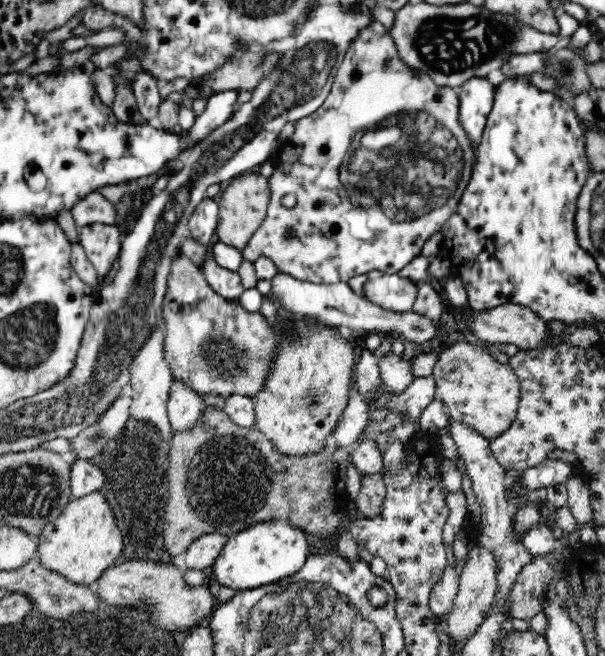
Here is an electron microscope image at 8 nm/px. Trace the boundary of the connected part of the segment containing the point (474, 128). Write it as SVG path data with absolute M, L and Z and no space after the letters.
M470 78L458 88L458 115L472 145L480 144L486 120L494 104L494 84L488 78Z

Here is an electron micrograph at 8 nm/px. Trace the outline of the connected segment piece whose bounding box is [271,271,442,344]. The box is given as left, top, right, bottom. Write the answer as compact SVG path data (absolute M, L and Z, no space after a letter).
M278 271L271 279L271 290L277 298L277 304L285 310L293 312L298 318L317 318L327 326L343 328L345 331L352 330L357 335L368 335L370 333L404 336L412 342L424 344L432 340L442 328L442 321L432 322L425 316L420 316L413 310L406 312L391 312L388 309L378 307L370 303L366 297L354 293L354 290L346 282L335 282L334 284L316 284L304 282Z

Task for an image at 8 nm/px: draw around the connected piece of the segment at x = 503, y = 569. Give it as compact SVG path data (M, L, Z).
M452 421L448 424L452 439L458 447L458 452L465 461L466 472L472 481L472 489L480 503L481 526L477 533L478 545L487 548L494 557L498 565L496 574L497 589L494 595L493 606L502 606L506 598L510 599L512 584L522 568L533 558L533 554L525 547L523 541L516 539L514 529L512 529L511 506L507 502L506 490L508 488L507 471L494 459L490 447L490 441L486 437L476 433L474 428L468 427L460 422Z

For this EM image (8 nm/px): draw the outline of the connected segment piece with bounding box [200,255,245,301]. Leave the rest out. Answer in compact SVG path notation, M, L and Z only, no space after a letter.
M210 255L204 259L200 269L216 293L226 297L228 301L238 299L245 290L242 287L242 283L240 283L238 273L222 268L222 266L214 262L214 259Z

